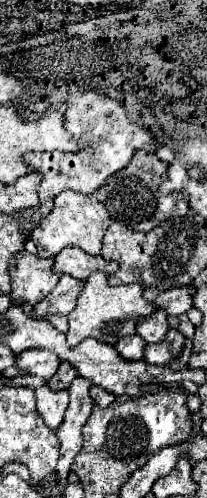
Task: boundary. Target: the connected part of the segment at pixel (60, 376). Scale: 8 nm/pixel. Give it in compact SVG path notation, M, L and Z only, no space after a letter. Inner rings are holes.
M62 361L60 363L60 369L52 375L52 379L48 379L48 387L52 391L62 391L62 389L68 389L72 379L78 375L78 371L68 363L68 361Z

